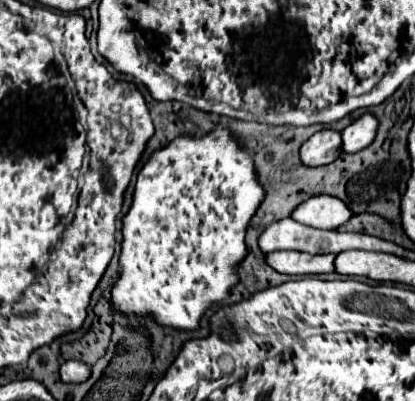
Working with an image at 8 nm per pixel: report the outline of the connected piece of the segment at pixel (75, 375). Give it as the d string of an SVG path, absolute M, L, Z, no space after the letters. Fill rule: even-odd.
M65 361L61 365L61 381L63 383L83 383L89 379L91 369L83 361Z

